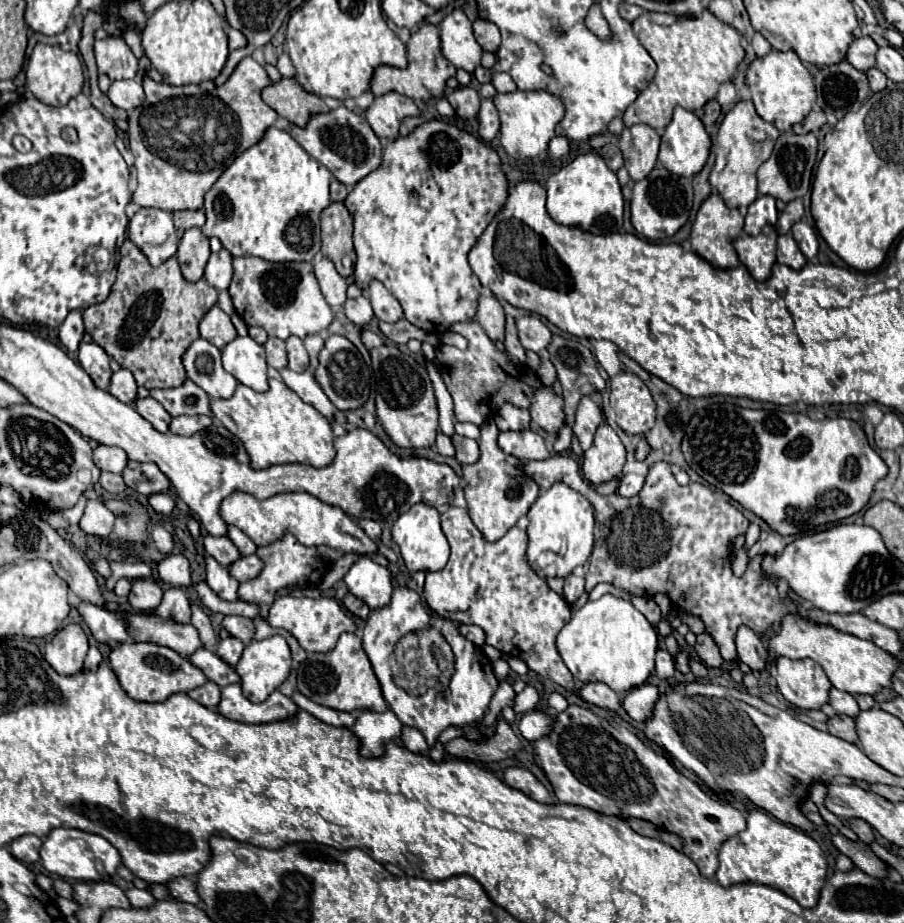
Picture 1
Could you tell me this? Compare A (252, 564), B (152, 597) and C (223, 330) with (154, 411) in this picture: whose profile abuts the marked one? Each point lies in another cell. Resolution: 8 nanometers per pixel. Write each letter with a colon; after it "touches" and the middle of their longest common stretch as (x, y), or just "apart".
A: apart
B: apart
C: apart

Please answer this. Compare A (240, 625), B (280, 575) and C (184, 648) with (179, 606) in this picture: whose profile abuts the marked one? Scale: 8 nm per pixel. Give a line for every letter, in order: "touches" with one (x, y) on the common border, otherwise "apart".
A: apart
B: apart
C: touches (167, 620)

